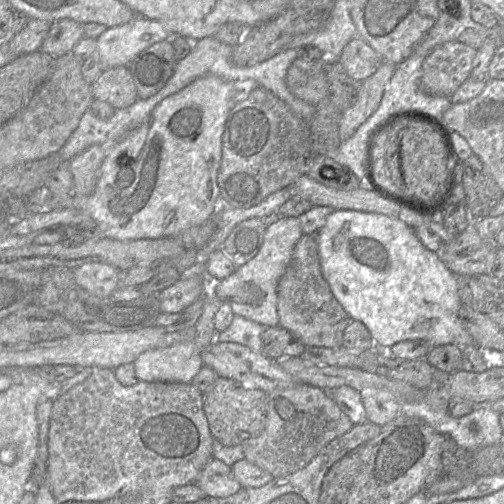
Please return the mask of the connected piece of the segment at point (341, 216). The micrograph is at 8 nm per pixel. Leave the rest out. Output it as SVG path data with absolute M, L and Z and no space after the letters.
M334 210L317 232L323 278L350 318L367 327L378 348L389 349L396 343L409 340L423 341L431 346L475 346L473 337L459 318L462 305L459 278L447 268L438 254L423 246L413 228L382 214Z

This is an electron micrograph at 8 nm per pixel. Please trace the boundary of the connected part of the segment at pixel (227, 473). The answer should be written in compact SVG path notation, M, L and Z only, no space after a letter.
M214 457L204 467L195 484L205 495L218 498L231 496L242 488L233 475L232 467Z

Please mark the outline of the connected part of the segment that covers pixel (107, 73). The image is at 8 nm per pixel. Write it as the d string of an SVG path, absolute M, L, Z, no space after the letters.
M116 66L104 70L91 83L94 100L109 103L114 109L132 105L137 99L133 77L126 66Z

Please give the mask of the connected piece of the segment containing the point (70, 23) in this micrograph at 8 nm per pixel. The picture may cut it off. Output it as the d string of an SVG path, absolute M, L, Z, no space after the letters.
M71 19L51 23L40 51L58 58L68 52L84 37L83 24Z

